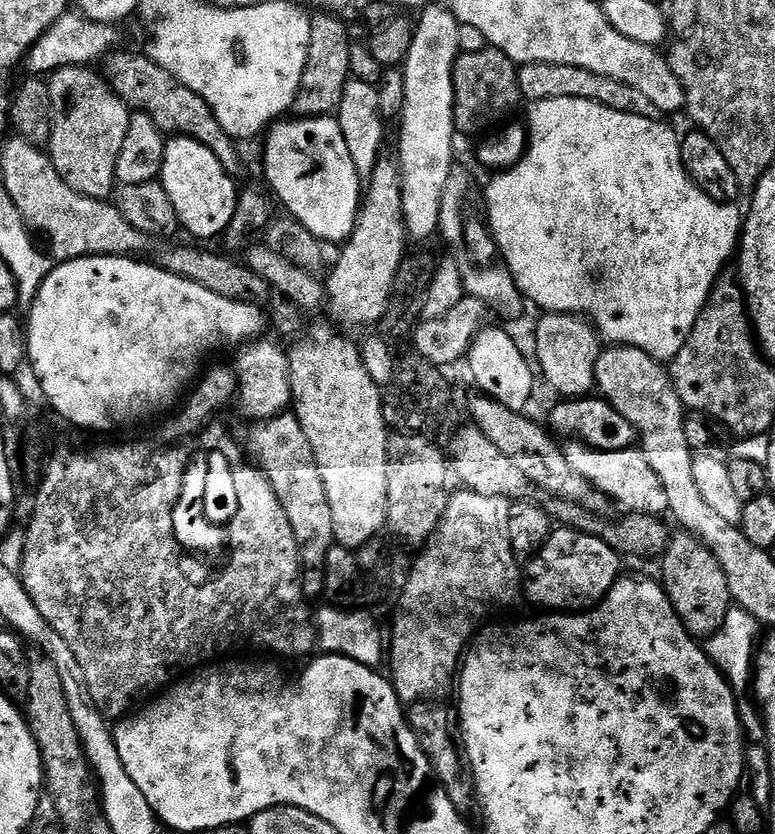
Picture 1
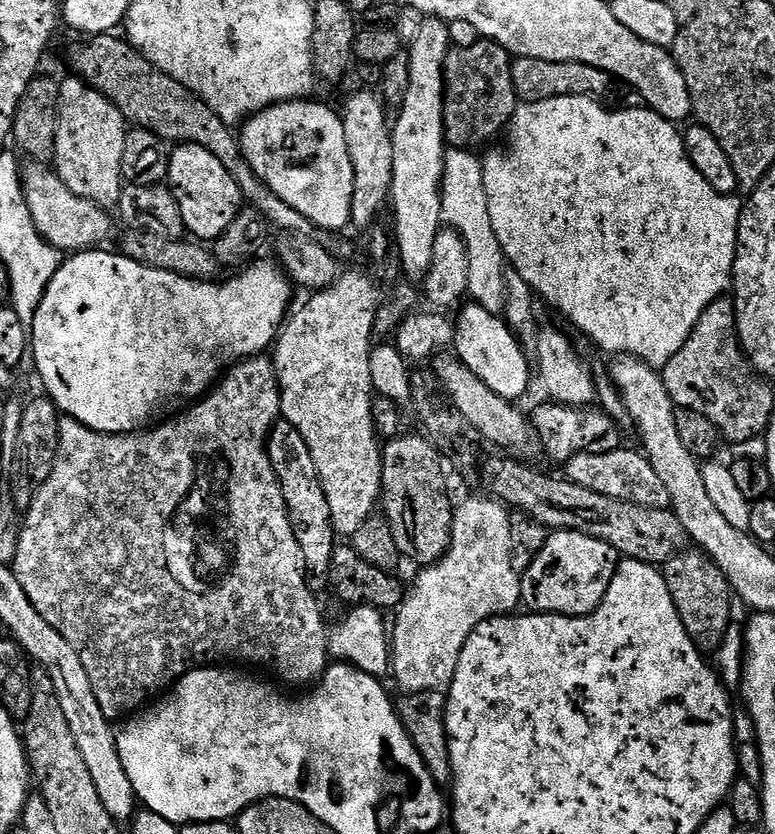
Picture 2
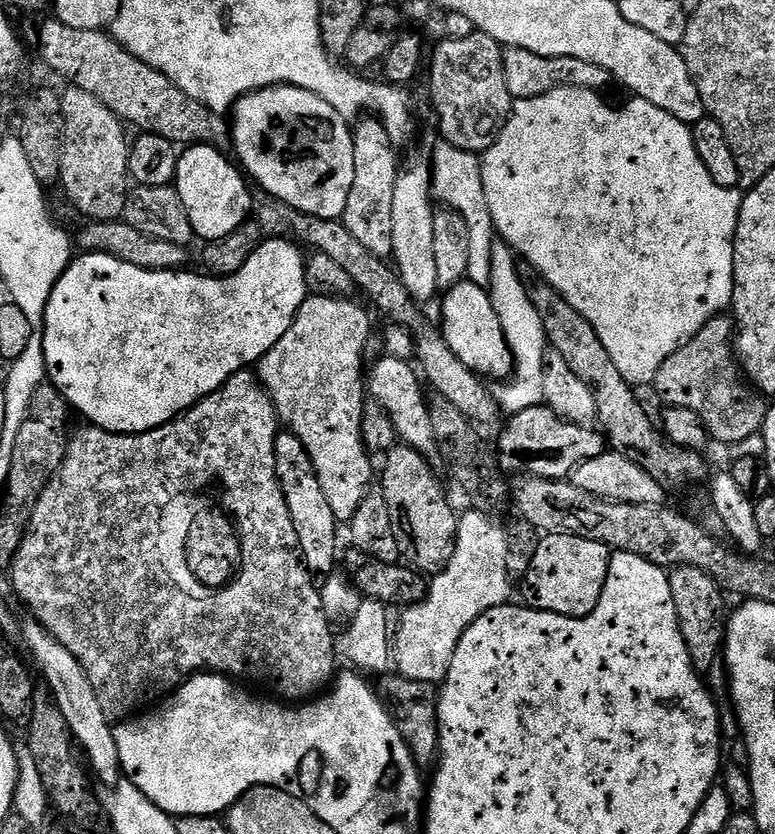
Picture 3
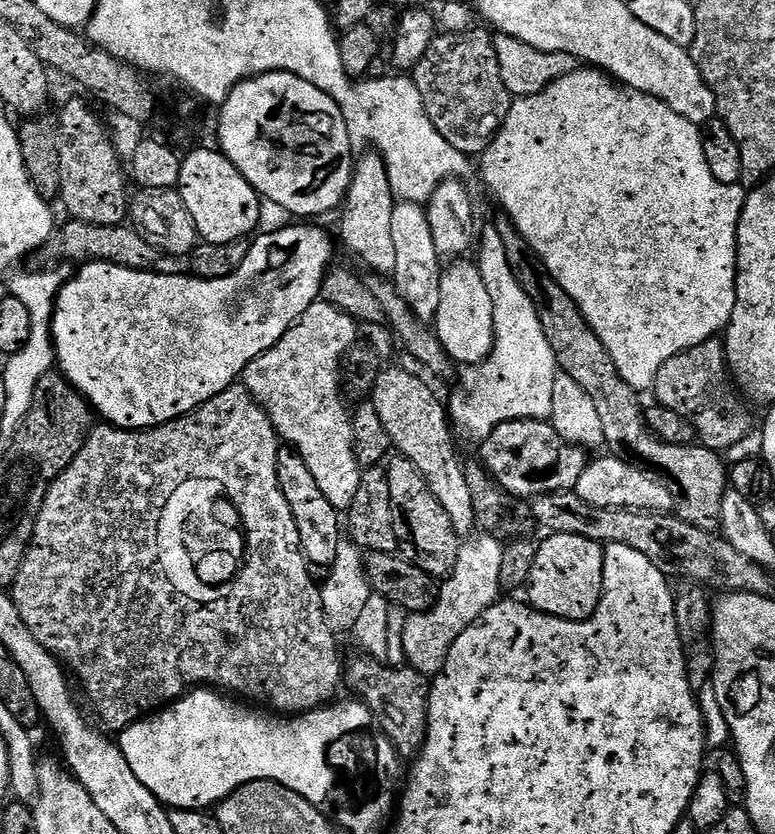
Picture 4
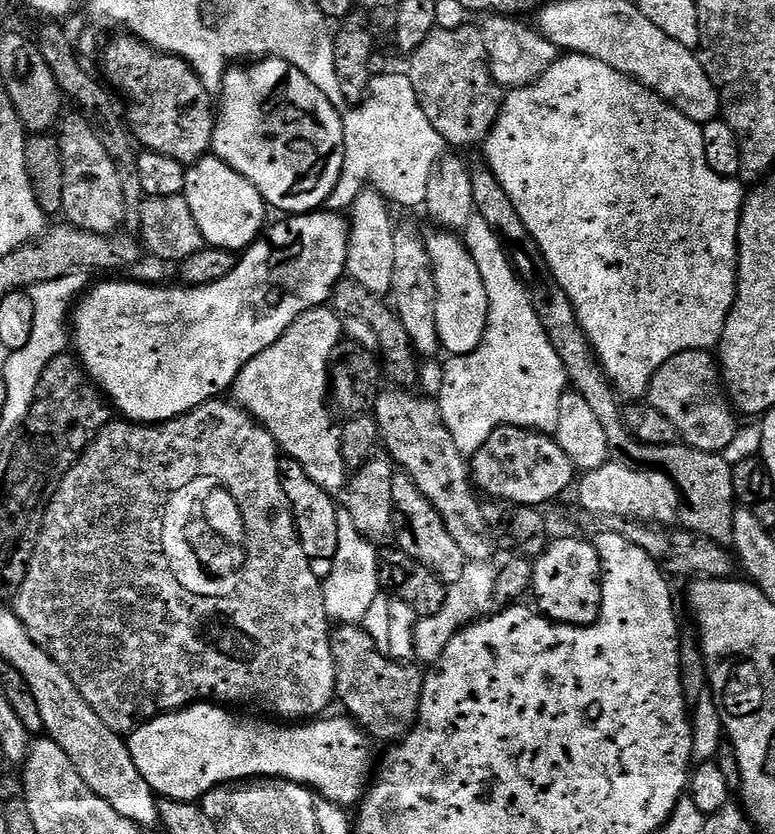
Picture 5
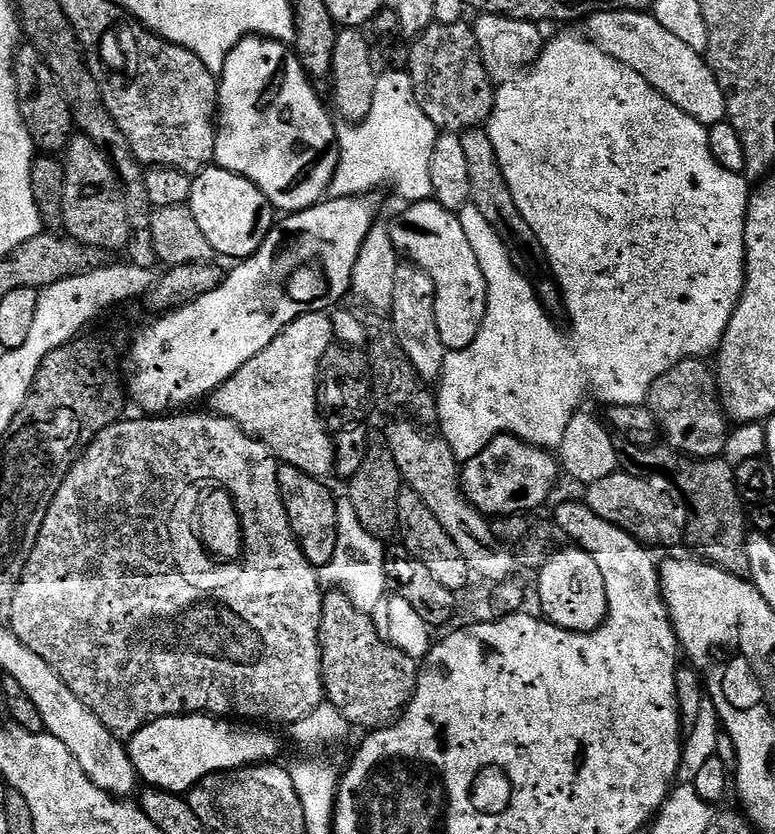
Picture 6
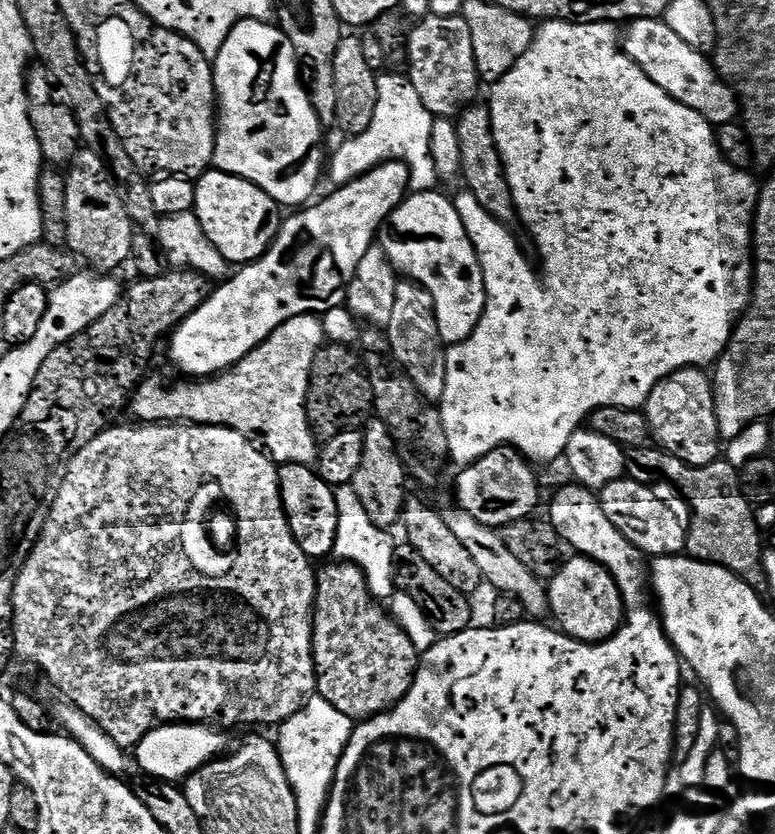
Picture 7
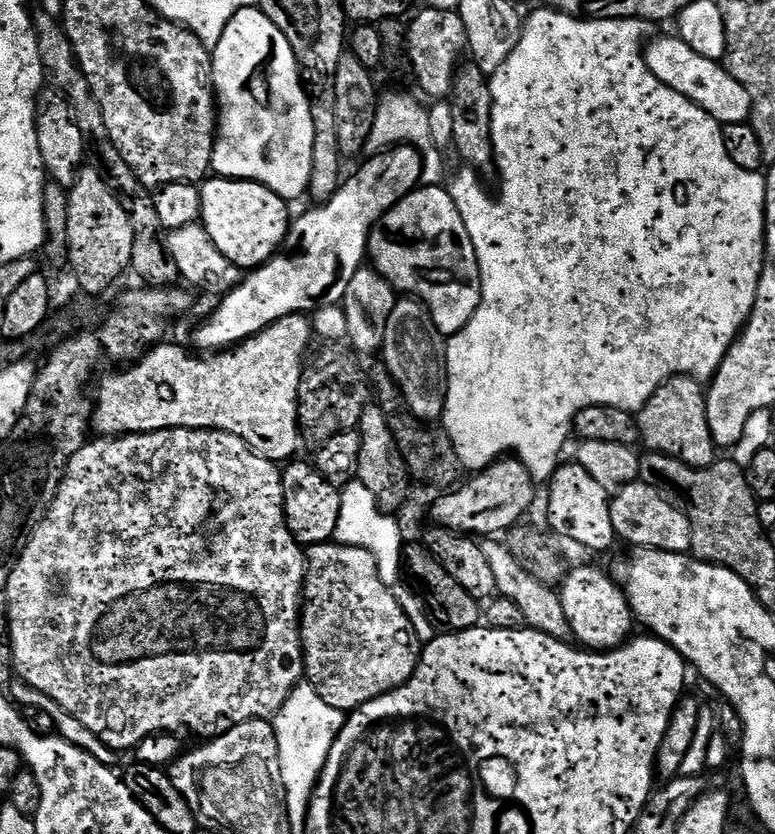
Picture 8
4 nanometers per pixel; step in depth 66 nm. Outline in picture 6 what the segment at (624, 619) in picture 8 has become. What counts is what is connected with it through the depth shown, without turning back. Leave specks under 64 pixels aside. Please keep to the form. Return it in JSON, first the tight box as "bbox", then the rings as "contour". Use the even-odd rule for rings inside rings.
{"bbox":[536,546,608,632],"contour":[[[575,546],[567,547],[561,552],[560,549],[553,551],[543,568],[539,569],[540,581],[536,584],[536,592],[540,595],[539,611],[549,624],[565,628],[567,632],[593,632],[604,625],[608,617],[604,568],[599,559],[589,552]]]}

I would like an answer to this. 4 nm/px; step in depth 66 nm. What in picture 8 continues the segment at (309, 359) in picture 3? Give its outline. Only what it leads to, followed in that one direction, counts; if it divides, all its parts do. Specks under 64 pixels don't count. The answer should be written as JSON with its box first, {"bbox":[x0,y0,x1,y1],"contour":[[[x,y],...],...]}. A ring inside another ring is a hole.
{"bbox":[90,314,314,462],"contour":[[[304,314],[295,316],[287,316],[278,322],[271,324],[266,330],[262,330],[258,334],[254,334],[249,340],[244,340],[241,344],[237,344],[227,350],[217,351],[215,354],[196,354],[200,356],[191,356],[184,348],[179,348],[176,344],[168,344],[169,342],[161,342],[153,348],[149,348],[143,356],[139,357],[135,362],[129,363],[125,372],[108,372],[99,380],[94,388],[94,407],[92,410],[92,419],[90,428],[97,437],[106,436],[133,436],[136,432],[157,432],[158,430],[166,430],[167,428],[207,428],[214,432],[229,432],[238,438],[242,438],[247,442],[252,450],[259,456],[265,456],[268,460],[277,462],[288,462],[297,455],[296,452],[302,448],[300,439],[300,419],[298,418],[298,402],[300,401],[300,378],[304,374],[306,367],[306,357],[308,352],[308,339],[313,339],[314,333],[309,317]]]}

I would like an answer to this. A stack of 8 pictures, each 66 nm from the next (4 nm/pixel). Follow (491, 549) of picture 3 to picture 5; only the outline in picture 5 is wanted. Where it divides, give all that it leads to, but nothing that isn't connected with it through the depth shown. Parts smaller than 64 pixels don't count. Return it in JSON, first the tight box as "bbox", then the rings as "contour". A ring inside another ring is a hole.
{"bbox":[412,563,497,666],"contour":[[[469,563],[468,568],[458,578],[458,582],[447,585],[445,601],[438,614],[433,617],[422,617],[415,621],[416,629],[412,632],[412,648],[416,651],[415,659],[421,665],[431,666],[442,658],[442,650],[450,646],[450,638],[460,633],[461,628],[467,628],[469,624],[475,624],[477,620],[487,617],[494,601],[494,582],[496,581],[497,569],[491,568],[491,563]]]}

